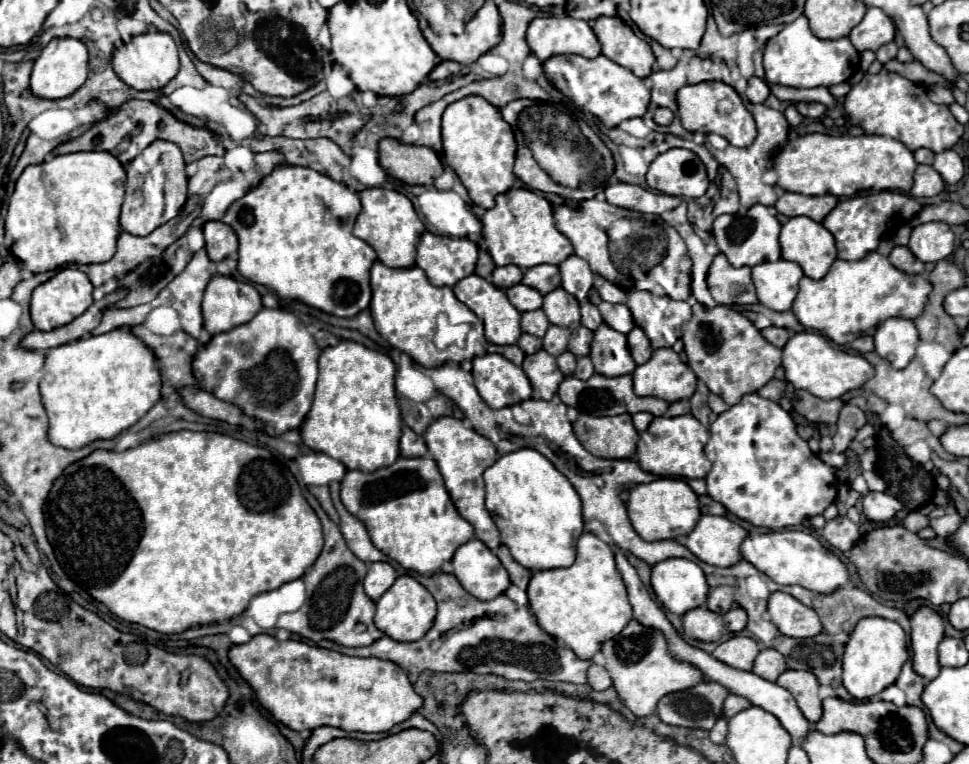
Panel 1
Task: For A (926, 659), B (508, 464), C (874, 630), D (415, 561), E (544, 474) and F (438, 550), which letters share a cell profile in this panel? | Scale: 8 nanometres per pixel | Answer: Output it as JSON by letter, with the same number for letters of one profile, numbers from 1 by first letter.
{"A":1,"B":2,"C":3,"D":4,"E":2,"F":4}

